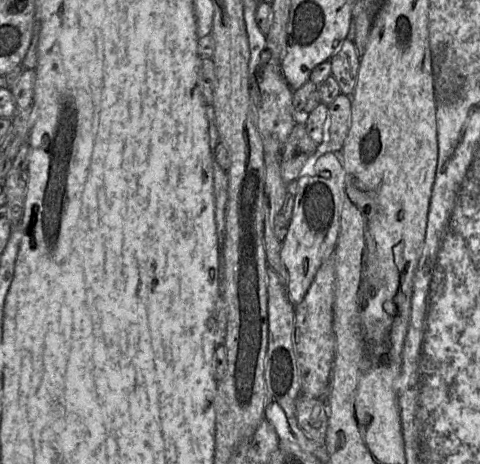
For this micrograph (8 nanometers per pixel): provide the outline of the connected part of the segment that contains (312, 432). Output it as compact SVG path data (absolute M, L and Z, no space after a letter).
M301 393L296 402L296 416L300 428L311 440L325 444L328 407L324 399L315 399Z

